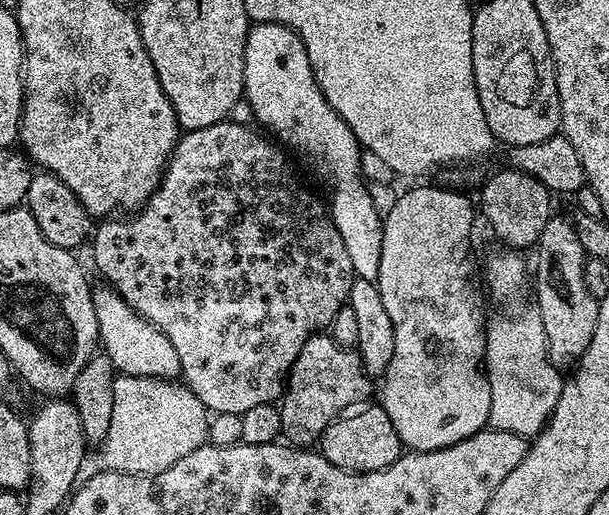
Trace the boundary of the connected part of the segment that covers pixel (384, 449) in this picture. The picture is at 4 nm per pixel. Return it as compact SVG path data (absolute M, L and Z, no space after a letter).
M379 403L367 405L360 407L365 409L352 411L357 413L349 412L337 417L320 437L318 452L330 463L334 463L334 467L351 473L369 473L382 471L382 467L390 467L390 463L399 459L402 446L398 431L394 431L394 423L390 423L390 415L386 415L384 406Z

